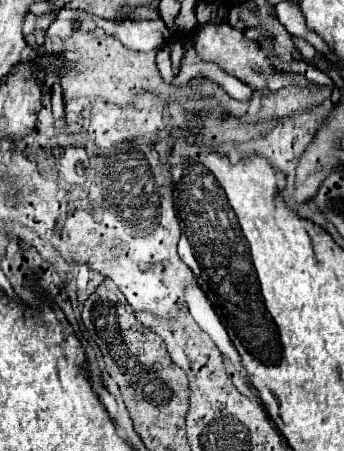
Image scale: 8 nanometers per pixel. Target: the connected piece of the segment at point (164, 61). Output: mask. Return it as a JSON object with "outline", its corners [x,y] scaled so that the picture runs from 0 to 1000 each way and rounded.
{"outline":[[[488,102],[468,104],[456,113],[453,140],[456,149],[483,184],[497,184],[506,175],[503,151],[494,131],[497,111]]]}

